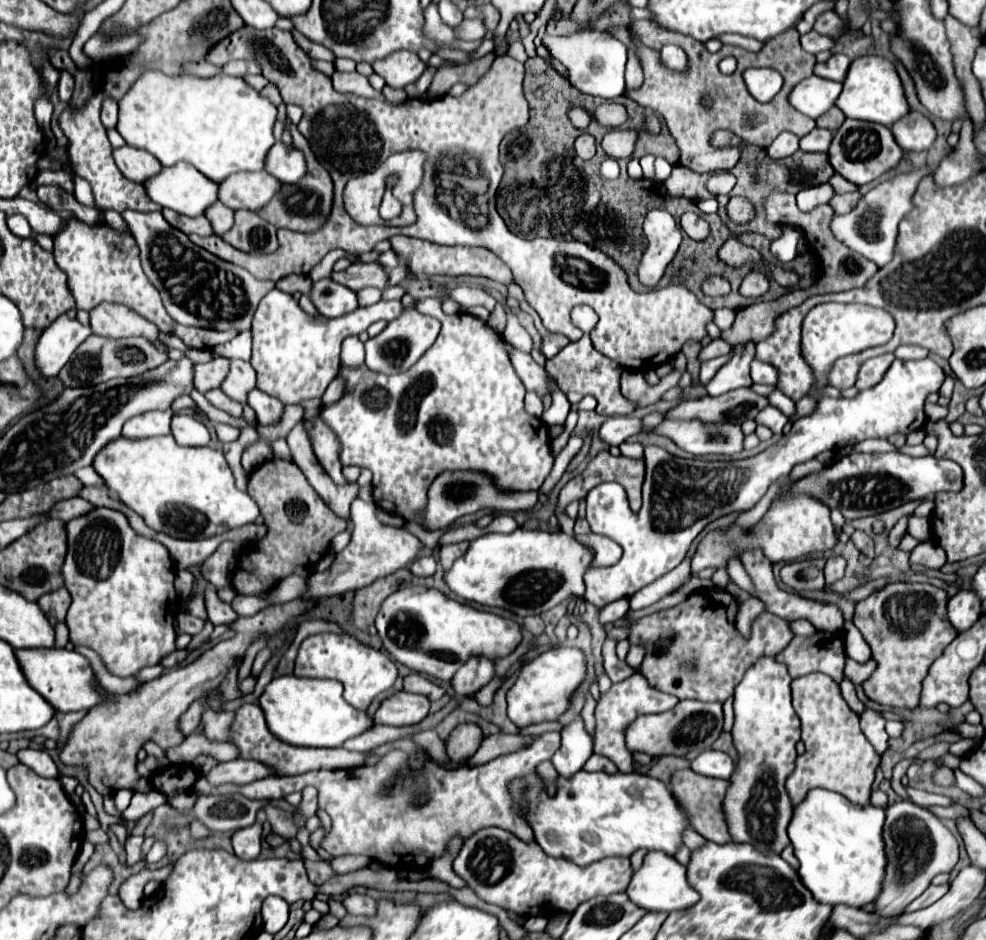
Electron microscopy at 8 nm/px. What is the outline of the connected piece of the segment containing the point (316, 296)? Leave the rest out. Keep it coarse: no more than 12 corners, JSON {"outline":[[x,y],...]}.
{"outline":[[331,278],[313,282],[309,298],[327,318],[357,308],[355,292]]}

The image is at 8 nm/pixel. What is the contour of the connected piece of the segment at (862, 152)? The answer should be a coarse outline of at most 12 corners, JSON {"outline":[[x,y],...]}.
{"outline":[[845,120],[829,162],[863,186],[903,158],[889,128]]}

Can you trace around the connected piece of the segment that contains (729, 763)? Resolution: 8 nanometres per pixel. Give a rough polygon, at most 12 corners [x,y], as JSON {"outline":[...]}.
{"outline":[[707,750],[691,770],[711,778],[731,778],[735,766],[725,752]]}

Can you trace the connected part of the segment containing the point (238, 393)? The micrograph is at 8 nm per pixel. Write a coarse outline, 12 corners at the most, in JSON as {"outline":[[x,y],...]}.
{"outline":[[231,360],[221,390],[245,402],[255,386],[255,370]]}

